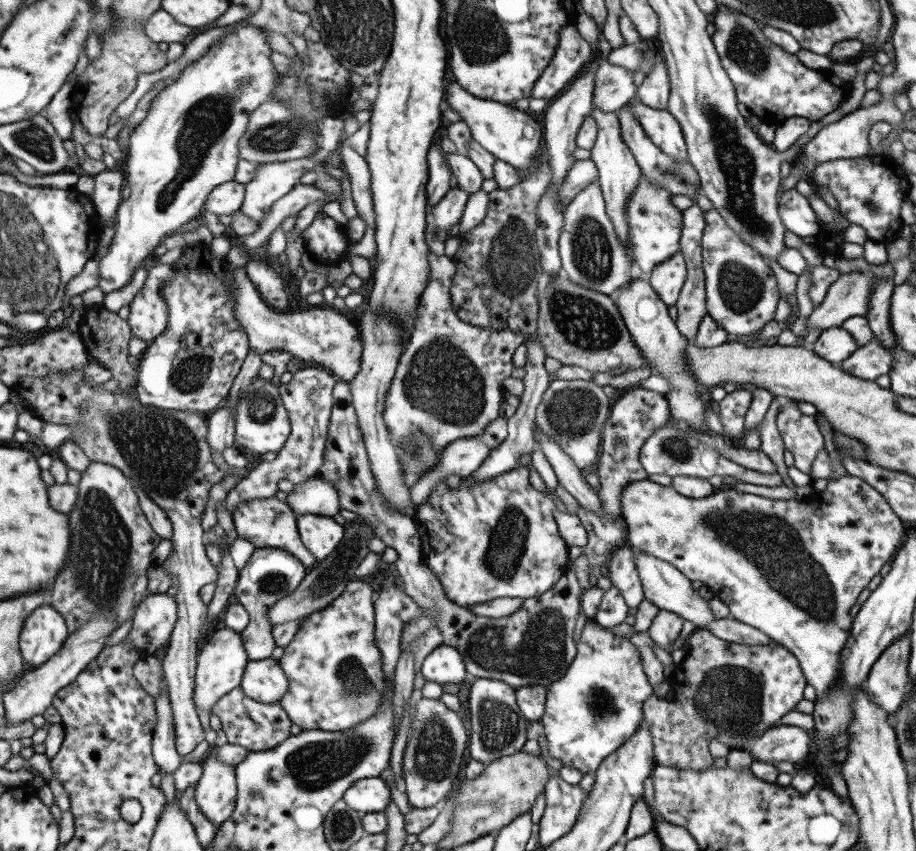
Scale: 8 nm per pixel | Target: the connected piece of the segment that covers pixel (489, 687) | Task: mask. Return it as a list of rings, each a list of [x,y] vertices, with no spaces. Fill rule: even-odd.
[[[469,678],[469,756],[483,764],[490,763],[502,756],[521,751],[525,742],[526,718],[516,706],[514,690],[505,682],[491,678]]]

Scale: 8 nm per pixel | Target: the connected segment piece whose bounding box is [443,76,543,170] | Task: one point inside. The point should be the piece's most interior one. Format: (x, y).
(511, 136)

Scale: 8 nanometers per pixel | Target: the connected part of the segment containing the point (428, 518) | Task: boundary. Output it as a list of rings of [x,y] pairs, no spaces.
[[[525,465],[513,467],[507,472],[503,472],[487,481],[469,481],[467,478],[462,478],[461,482],[455,489],[449,488],[445,480],[437,480],[437,485],[431,489],[429,497],[416,507],[413,514],[416,528],[420,535],[420,547],[422,551],[423,562],[433,572],[433,575],[438,578],[442,585],[445,597],[453,602],[455,605],[461,607],[473,607],[474,605],[481,605],[485,602],[495,601],[501,598],[521,598],[527,599],[532,597],[539,597],[547,590],[550,590],[558,581],[559,577],[563,576],[568,569],[568,546],[558,534],[558,528],[553,518],[553,510],[555,510],[555,502],[547,491],[535,490],[529,483],[529,469]]]

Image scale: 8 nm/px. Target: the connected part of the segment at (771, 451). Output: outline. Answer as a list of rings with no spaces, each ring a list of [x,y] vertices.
[[[773,395],[769,408],[765,415],[763,415],[762,421],[758,424],[760,445],[759,449],[763,451],[773,465],[775,465],[775,472],[781,477],[783,487],[788,490],[795,485],[791,479],[787,476],[787,466],[783,462],[783,449],[782,438],[776,427],[776,416],[782,404],[786,401],[785,397]]]

